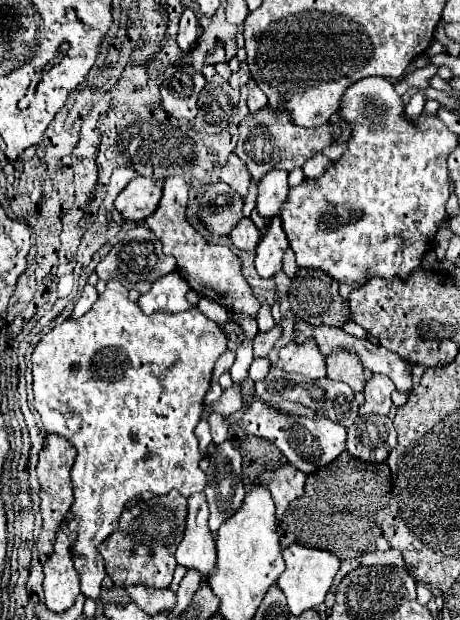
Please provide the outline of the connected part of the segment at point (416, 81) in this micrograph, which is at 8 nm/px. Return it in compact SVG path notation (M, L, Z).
M422 67L422 69L412 71L410 75L406 75L402 81L398 81L398 83L394 85L394 87L396 87L396 93L398 93L398 95L404 95L410 87L426 89L426 87L428 87L428 79L436 75L436 69L438 69L438 67Z

